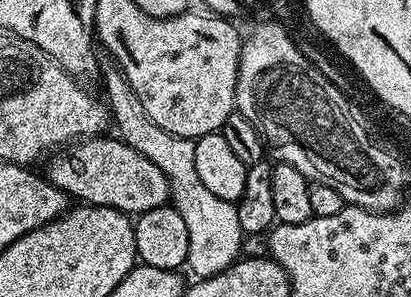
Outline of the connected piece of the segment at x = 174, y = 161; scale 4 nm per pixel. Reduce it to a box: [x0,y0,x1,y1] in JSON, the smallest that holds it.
[102,65,245,278]

